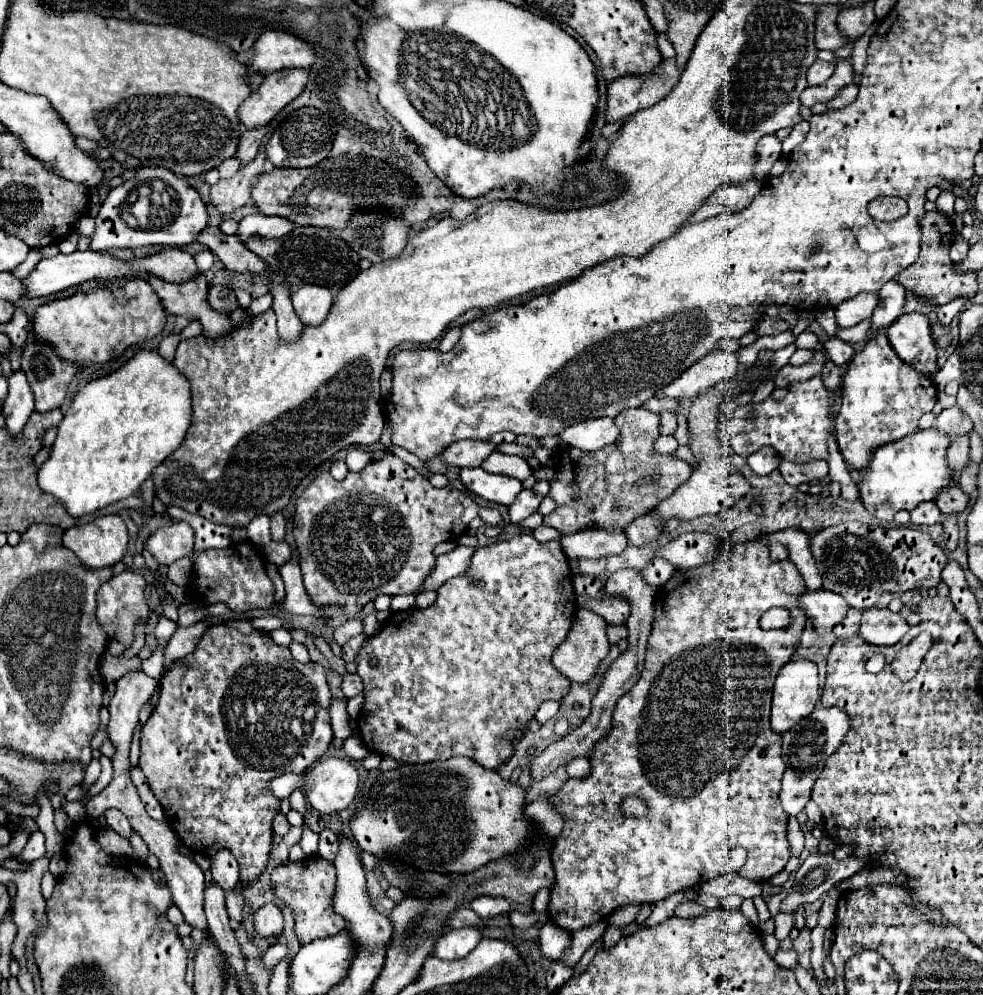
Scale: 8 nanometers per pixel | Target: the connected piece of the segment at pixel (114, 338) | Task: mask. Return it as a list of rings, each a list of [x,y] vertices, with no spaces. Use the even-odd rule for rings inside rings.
[[[134,277],[134,281],[126,281],[120,287],[96,287],[88,293],[78,291],[70,297],[40,305],[34,311],[32,331],[38,341],[54,345],[64,361],[72,361],[78,365],[78,371],[84,371],[92,363],[106,363],[118,357],[130,345],[156,337],[162,331],[164,321],[166,311],[150,283],[142,277]],[[138,319],[140,337],[134,333]]]

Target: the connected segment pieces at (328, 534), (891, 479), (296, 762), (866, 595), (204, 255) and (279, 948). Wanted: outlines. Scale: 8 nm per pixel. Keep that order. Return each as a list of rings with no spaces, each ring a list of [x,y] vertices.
[[[392,453],[370,461],[358,473],[348,473],[344,481],[336,481],[328,471],[322,471],[296,501],[294,537],[304,587],[316,607],[338,605],[348,617],[358,615],[378,595],[416,593],[436,565],[436,557],[432,555],[434,545],[462,537],[474,517],[482,517],[486,525],[500,525],[502,521],[498,509],[488,509],[454,487],[432,487],[428,479]]]
[[[936,429],[910,433],[906,439],[878,447],[872,453],[870,465],[860,473],[860,495],[866,511],[882,523],[890,523],[898,511],[912,511],[922,501],[936,501],[946,485],[958,485],[952,467],[946,459],[946,449],[952,439]]]
[[[214,625],[202,635],[194,653],[190,653],[184,659],[178,659],[174,663],[174,667],[162,679],[160,689],[162,689],[160,703],[152,711],[152,715],[148,717],[148,721],[144,723],[144,729],[142,729],[142,753],[140,753],[138,767],[144,771],[152,793],[160,801],[160,805],[164,809],[164,815],[166,815],[166,823],[180,837],[180,841],[192,853],[202,853],[206,857],[214,857],[216,851],[228,849],[236,857],[238,867],[240,867],[240,881],[238,881],[236,887],[248,887],[250,883],[254,883],[262,875],[262,871],[268,865],[270,843],[272,843],[272,821],[274,821],[276,813],[280,811],[280,799],[274,797],[274,795],[268,795],[270,793],[268,783],[274,777],[280,777],[284,773],[296,773],[296,775],[306,773],[326,753],[326,749],[332,743],[334,735],[332,735],[330,715],[328,715],[332,693],[326,685],[326,671],[320,663],[310,661],[310,667],[302,665],[302,663],[296,663],[292,659],[290,651],[282,645],[276,645],[266,631],[256,629],[250,635],[242,635],[236,629],[232,629],[230,625]]]
[[[828,527],[812,537],[810,549],[824,581],[824,589],[846,597],[846,603],[860,611],[872,607],[882,609],[892,601],[892,597],[900,597],[910,589],[938,587],[940,573],[948,561],[944,551],[928,533],[908,527],[874,531],[874,541],[868,543],[868,553],[848,551],[844,545],[834,541],[834,527]]]
[[[202,251],[202,253],[196,253],[194,255],[194,261],[196,265],[200,267],[202,273],[206,273],[208,269],[212,269],[212,263],[214,263],[214,255],[210,251]]]
[[[282,943],[272,945],[272,947],[264,953],[264,965],[266,965],[268,969],[274,969],[276,963],[278,963],[286,953],[288,953],[288,947],[286,947],[286,945],[282,945]]]

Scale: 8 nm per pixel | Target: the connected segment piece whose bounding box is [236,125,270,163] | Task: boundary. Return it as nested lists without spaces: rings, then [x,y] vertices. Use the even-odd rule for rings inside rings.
[[[264,125],[264,127],[258,127],[258,129],[246,129],[240,137],[240,143],[238,143],[238,153],[236,153],[236,159],[240,163],[248,163],[256,157],[258,153],[258,147],[260,147],[260,141],[262,137],[266,135],[270,125]]]

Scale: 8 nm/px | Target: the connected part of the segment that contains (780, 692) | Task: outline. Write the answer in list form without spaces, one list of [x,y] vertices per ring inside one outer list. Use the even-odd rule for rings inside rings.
[[[796,659],[784,665],[776,677],[774,689],[772,689],[772,713],[770,713],[770,729],[778,735],[790,731],[802,717],[808,717],[814,711],[814,705],[818,701],[818,667],[812,661]]]

